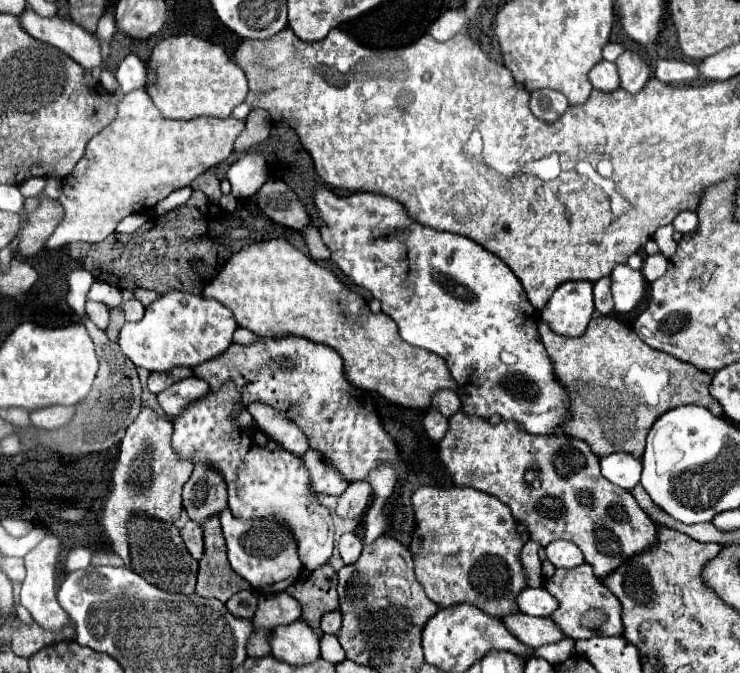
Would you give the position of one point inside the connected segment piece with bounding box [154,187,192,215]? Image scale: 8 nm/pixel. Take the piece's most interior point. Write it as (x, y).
(179, 197)

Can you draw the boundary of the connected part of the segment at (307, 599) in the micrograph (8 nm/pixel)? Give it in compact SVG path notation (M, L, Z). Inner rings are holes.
M330 563L318 567L316 571L312 571L312 575L304 581L304 583L296 583L294 589L290 589L290 593L300 601L302 605L302 619L318 633L322 635L322 631L318 629L320 617L332 609L338 609L338 593L336 593L336 571Z

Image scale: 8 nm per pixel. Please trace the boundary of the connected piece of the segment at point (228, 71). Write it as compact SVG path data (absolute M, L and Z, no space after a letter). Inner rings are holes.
M188 33L162 39L152 49L146 69L146 91L166 119L194 119L200 115L230 117L230 111L248 93L244 71L234 65L224 47Z

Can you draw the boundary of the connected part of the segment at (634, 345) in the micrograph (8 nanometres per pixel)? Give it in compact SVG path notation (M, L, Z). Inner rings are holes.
M594 317L582 337L562 337L552 333L544 323L538 323L538 331L542 343L554 363L556 377L566 385L570 401L572 401L572 419L566 423L564 431L570 437L578 437L586 441L596 457L608 457L612 453L628 453L636 459L642 457L646 435L654 421L662 417L662 413L676 409L678 405L702 405L710 409L716 417L722 417L724 411L716 399L708 393L712 377L704 371L698 371L694 365L678 361L662 351L654 351L646 347L644 341L624 323L612 317Z

